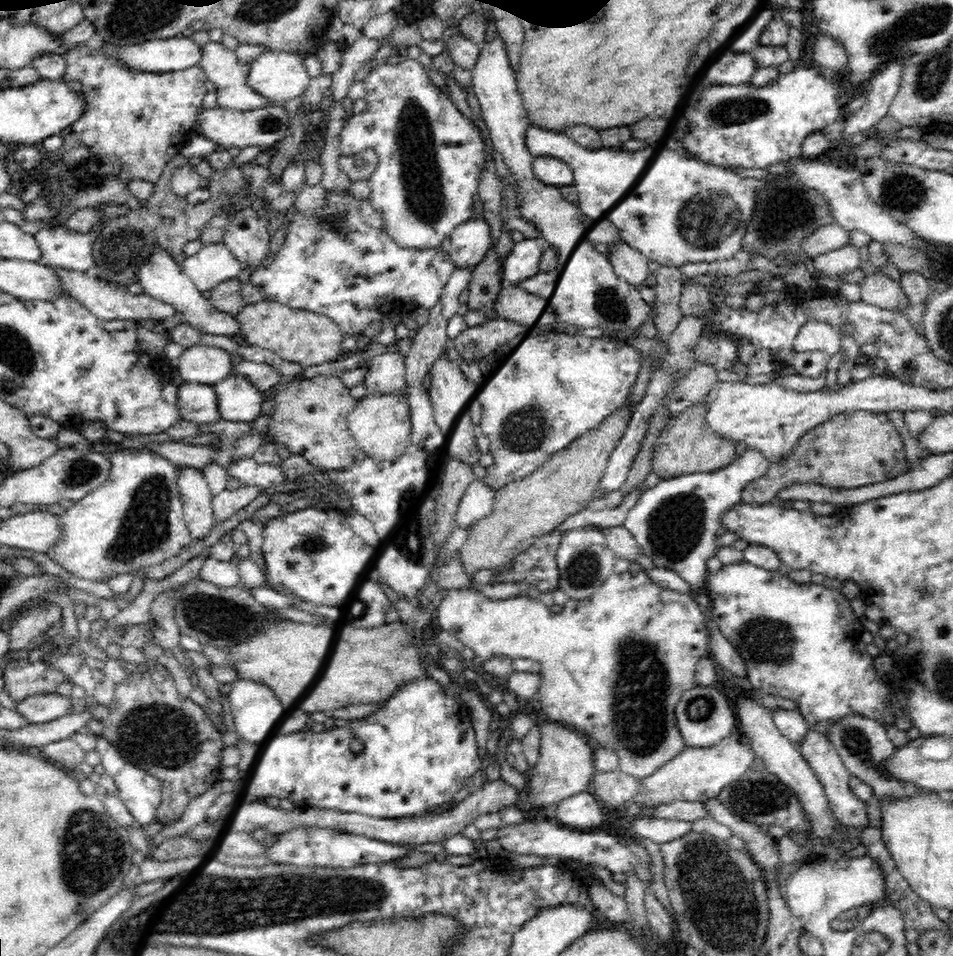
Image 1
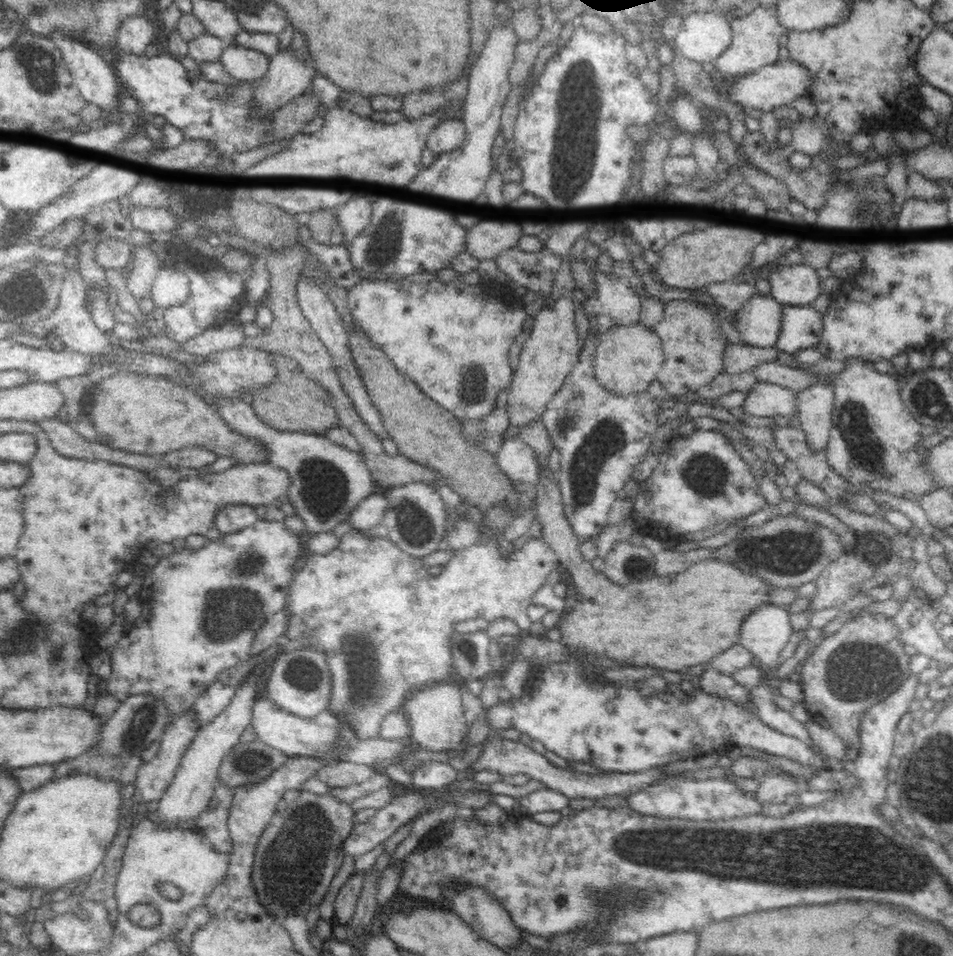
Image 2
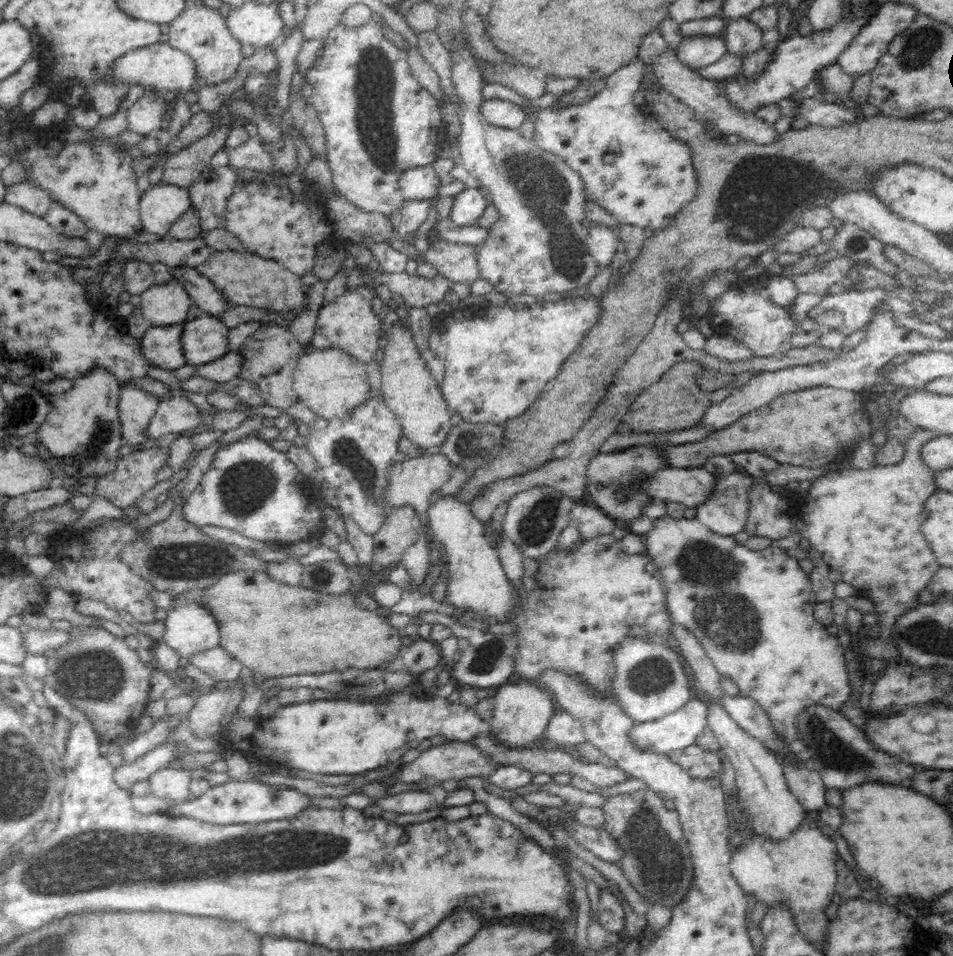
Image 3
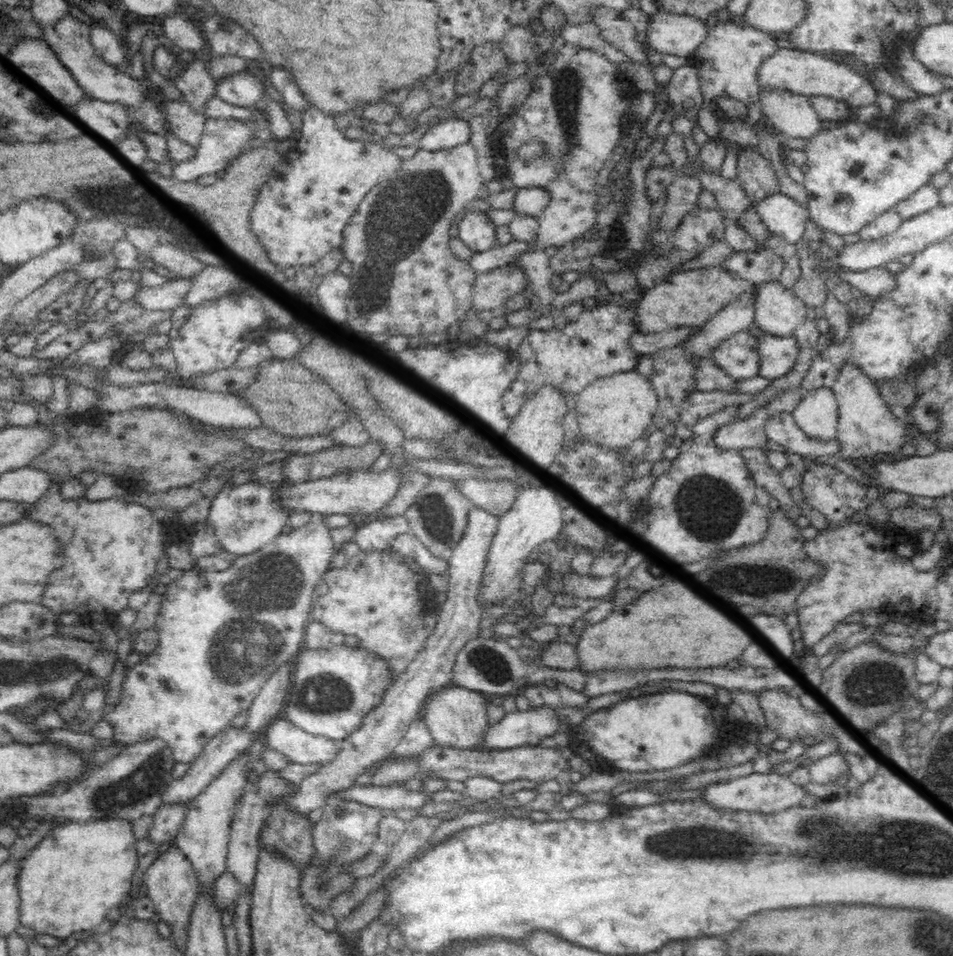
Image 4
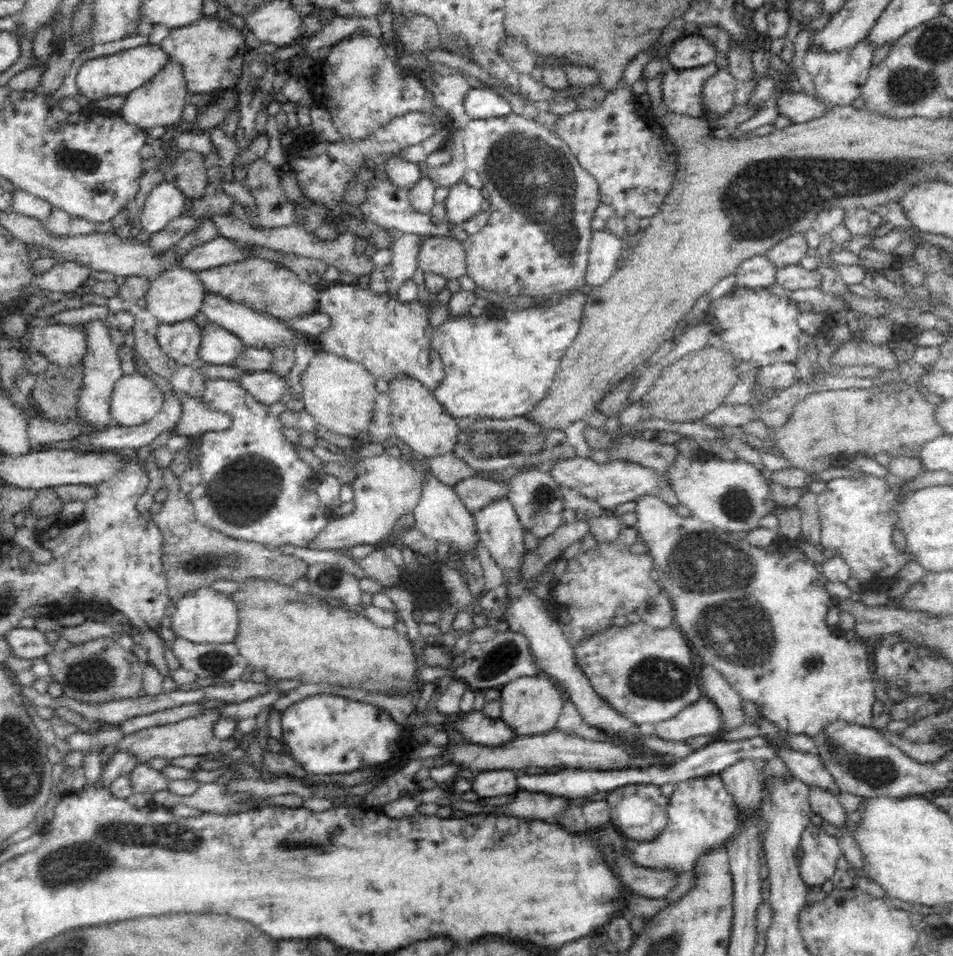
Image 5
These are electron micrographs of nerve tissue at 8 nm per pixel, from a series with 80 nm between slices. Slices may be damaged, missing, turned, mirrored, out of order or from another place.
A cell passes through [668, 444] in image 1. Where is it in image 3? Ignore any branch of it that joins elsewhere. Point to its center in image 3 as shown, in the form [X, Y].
[672, 404]

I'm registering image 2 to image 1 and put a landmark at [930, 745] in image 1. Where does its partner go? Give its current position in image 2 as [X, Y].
[78, 717]

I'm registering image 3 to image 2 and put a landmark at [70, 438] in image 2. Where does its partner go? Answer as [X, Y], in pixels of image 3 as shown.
[883, 446]

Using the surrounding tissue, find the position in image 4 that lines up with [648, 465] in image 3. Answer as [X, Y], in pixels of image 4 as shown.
[326, 476]

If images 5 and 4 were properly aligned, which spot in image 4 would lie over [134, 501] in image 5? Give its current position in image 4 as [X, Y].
[822, 513]

